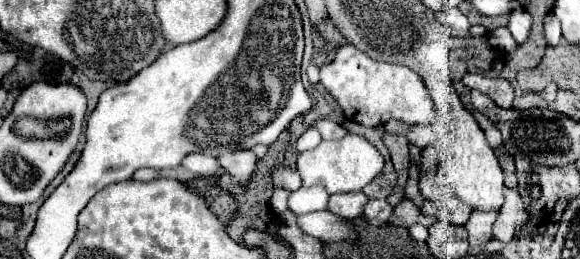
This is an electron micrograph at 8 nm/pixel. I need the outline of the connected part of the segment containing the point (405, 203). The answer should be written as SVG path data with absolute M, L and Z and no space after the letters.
M402 200L396 208L394 208L394 214L390 218L390 224L394 226L402 226L402 228L410 228L414 224L422 224L426 228L430 228L432 224L436 222L436 218L430 218L430 216L424 216L420 212L418 206L414 206L410 200Z

